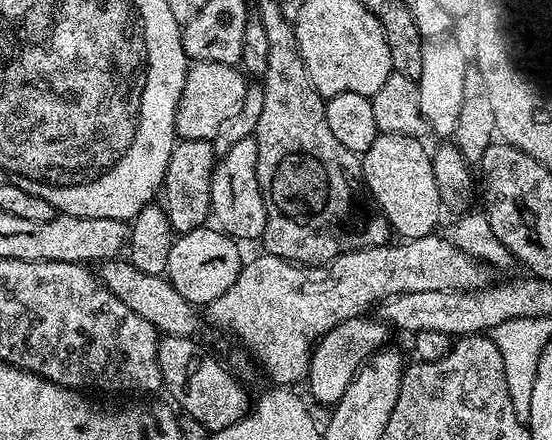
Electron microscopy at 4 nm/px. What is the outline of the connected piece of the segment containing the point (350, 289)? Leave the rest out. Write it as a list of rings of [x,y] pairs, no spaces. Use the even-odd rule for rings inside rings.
[[[434,232],[423,236],[422,238],[411,238],[408,240],[397,240],[392,244],[384,246],[368,246],[362,250],[352,250],[346,254],[341,254],[337,258],[333,258],[324,266],[303,266],[295,262],[288,262],[274,254],[264,252],[258,253],[258,258],[253,258],[242,265],[239,276],[235,280],[235,284],[231,284],[231,288],[227,288],[227,292],[223,292],[223,296],[219,296],[219,300],[211,300],[207,307],[207,322],[213,326],[218,326],[221,330],[230,330],[243,345],[249,349],[249,354],[269,373],[270,383],[276,384],[278,387],[292,387],[292,382],[301,382],[309,372],[309,362],[312,360],[312,354],[315,345],[324,336],[325,333],[331,332],[336,325],[341,324],[345,320],[351,320],[352,317],[359,317],[366,313],[368,306],[376,307],[387,298],[393,298],[397,294],[406,294],[407,292],[439,292],[440,290],[481,290],[483,287],[490,285],[494,281],[494,271],[488,265],[482,264],[477,259],[472,258],[470,254],[465,254],[457,247],[448,237],[442,236],[440,233]]]

